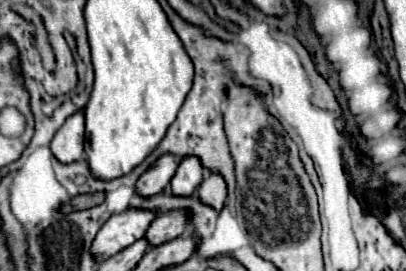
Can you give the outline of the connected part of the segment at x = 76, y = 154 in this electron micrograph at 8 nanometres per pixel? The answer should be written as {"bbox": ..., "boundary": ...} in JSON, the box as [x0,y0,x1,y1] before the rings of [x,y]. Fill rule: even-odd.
{"bbox":[50,109,84,163],"boundary":[[[84,109],[76,111],[66,119],[66,123],[56,131],[50,149],[62,163],[72,163],[84,157]]]}

